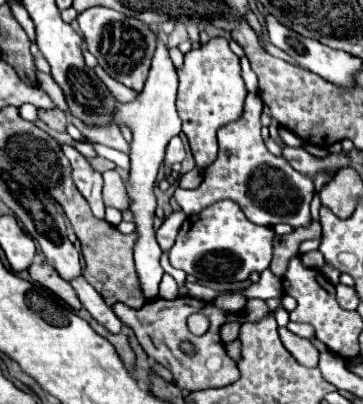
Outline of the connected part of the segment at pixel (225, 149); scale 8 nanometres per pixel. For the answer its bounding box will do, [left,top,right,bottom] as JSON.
[174,93,314,227]

